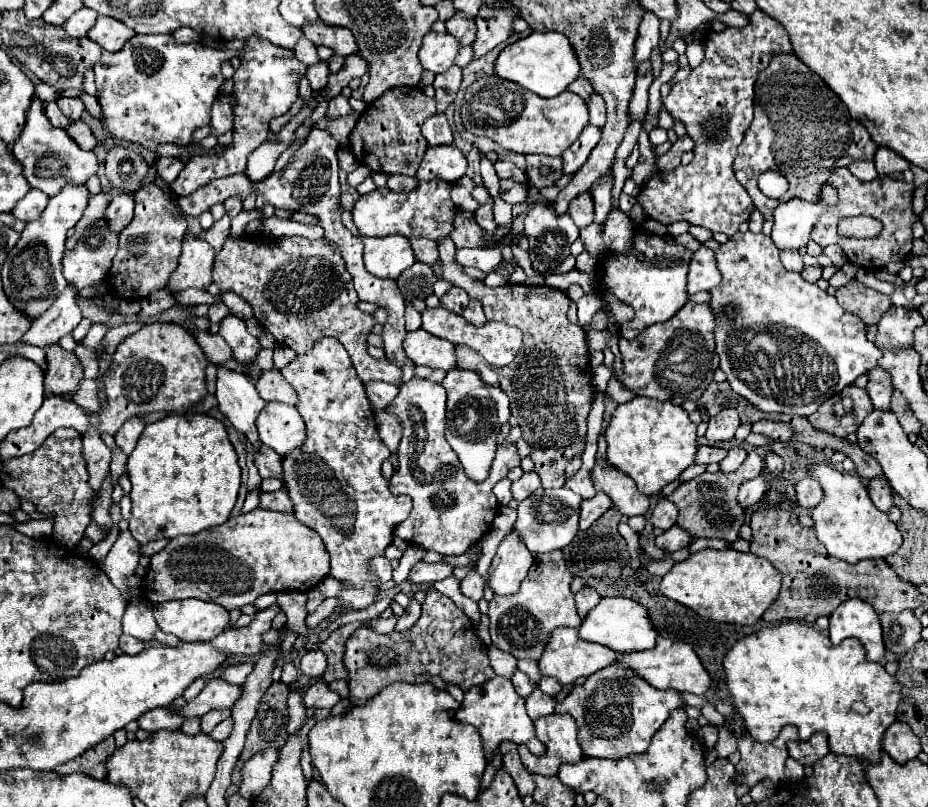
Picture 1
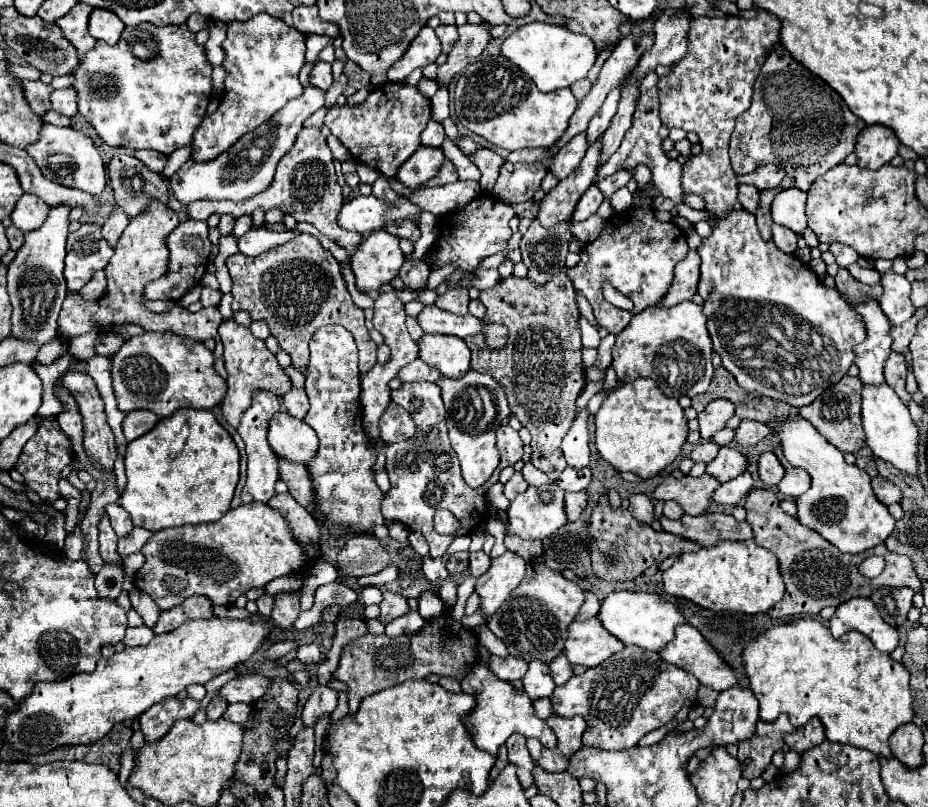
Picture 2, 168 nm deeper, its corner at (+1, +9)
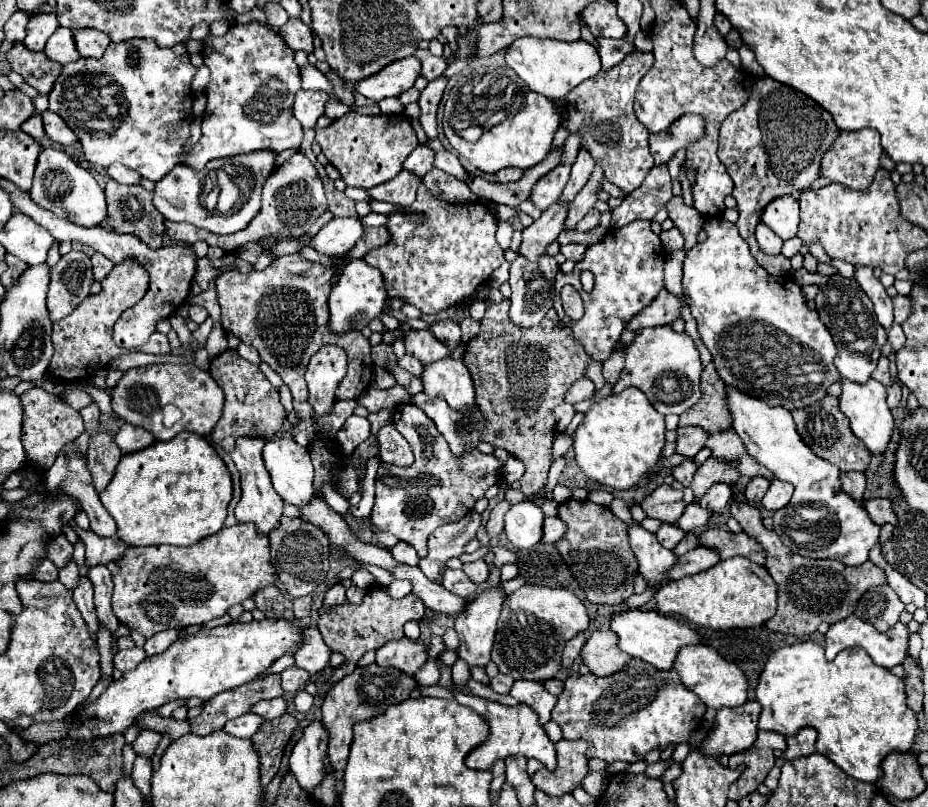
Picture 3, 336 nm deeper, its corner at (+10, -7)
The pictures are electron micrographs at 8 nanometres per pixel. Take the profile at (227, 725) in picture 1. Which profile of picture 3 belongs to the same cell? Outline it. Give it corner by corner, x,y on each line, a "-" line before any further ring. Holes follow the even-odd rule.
245,714
237,720
231,720
227,726
225,726
225,732
227,734
233,734
237,738
251,738
263,724
265,720
259,716
259,714

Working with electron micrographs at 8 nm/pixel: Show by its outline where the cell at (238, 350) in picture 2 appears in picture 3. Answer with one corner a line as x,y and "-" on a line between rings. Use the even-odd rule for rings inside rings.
227,350
219,354
209,368
209,374
213,380
223,388
225,392
225,410
221,420
211,432
211,438
215,444
219,444
227,454
233,452
235,440
241,436
251,436
251,438
263,438
269,440
273,438
283,422
285,422
285,410
279,402
279,392
273,390
271,382
261,374
259,366
243,360
235,350

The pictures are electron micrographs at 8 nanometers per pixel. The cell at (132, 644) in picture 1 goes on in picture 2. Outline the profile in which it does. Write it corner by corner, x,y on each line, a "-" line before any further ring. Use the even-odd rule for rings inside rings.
140,626
140,628
128,628
126,636
124,636
124,646
144,646
154,638
154,632
148,626

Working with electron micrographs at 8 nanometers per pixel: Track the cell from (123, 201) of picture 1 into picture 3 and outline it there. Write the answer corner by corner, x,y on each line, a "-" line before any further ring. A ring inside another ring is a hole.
93,254
91,262
93,262
93,278
97,282
101,282
111,272
111,268
113,268
113,262
105,260
105,256
101,256
101,254

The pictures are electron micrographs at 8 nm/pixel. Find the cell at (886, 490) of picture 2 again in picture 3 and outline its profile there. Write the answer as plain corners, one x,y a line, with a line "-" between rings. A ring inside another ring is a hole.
873,498
873,500
867,500
865,502
865,510
869,514
869,518
877,524
877,526
883,526
883,524
897,524
897,516
891,508
891,500
887,498

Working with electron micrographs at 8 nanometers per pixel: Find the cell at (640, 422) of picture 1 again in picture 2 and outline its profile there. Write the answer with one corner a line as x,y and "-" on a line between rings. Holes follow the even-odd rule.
642,378
612,390
596,414
596,448
618,472
654,478
670,466
688,438
688,420
676,398
664,396
654,380

